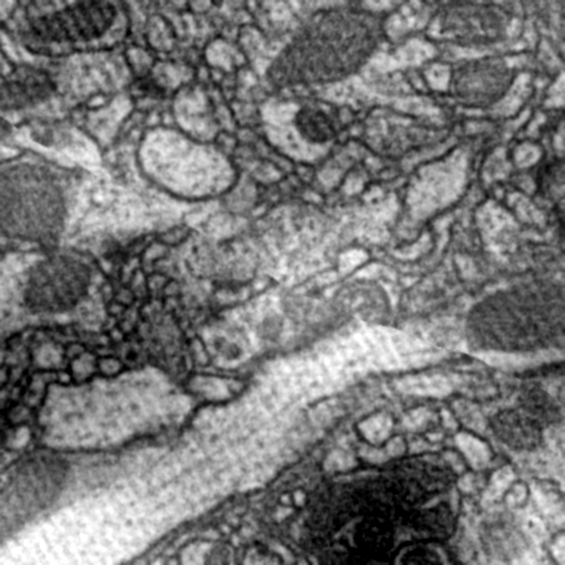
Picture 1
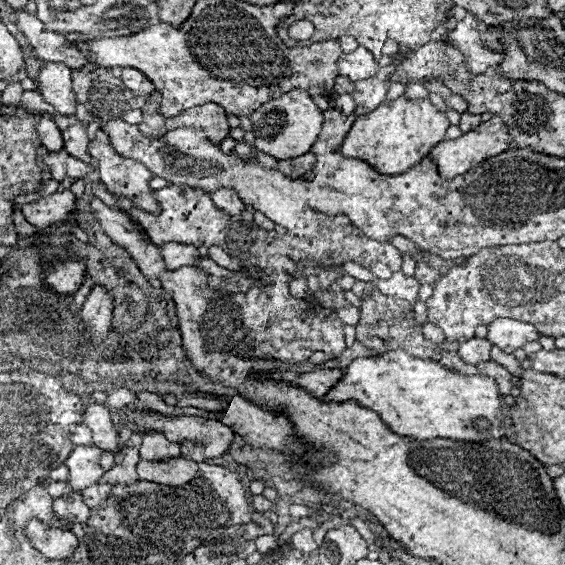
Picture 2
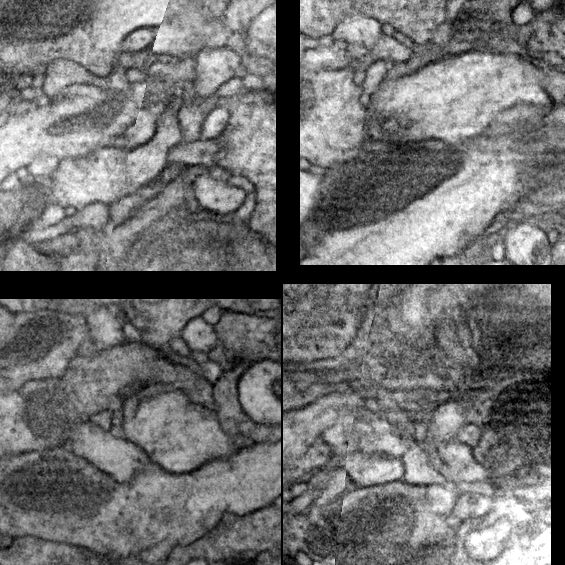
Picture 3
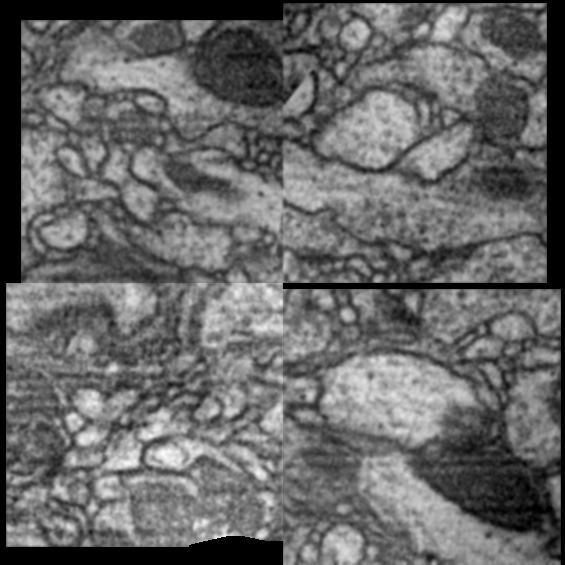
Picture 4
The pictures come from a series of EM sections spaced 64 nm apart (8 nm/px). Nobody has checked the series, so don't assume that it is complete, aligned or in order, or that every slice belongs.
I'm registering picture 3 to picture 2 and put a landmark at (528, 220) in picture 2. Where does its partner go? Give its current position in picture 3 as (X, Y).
(41, 520)

